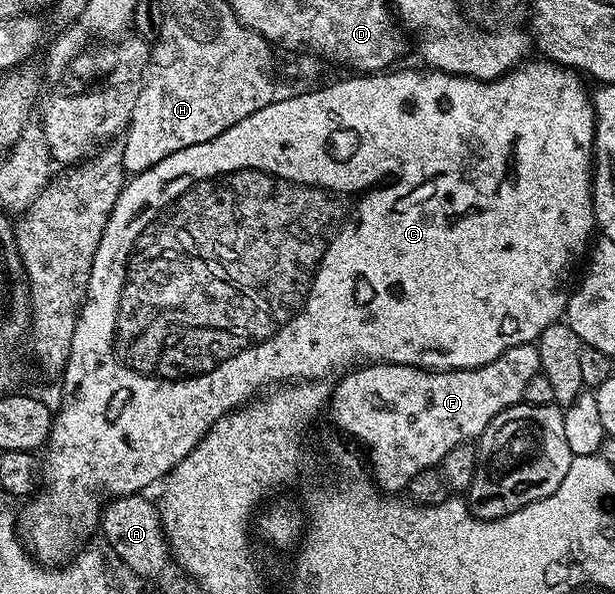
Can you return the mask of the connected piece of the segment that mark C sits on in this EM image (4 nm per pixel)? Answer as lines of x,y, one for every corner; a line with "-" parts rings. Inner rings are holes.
527,61
518,67
514,67
513,70
508,71
506,75
499,79
488,80
466,79
464,75
450,75
444,71
430,69
422,69
423,71
395,71
399,69
391,69
386,73
359,73
351,77
355,79
337,80
332,87
319,87
316,91
307,91
304,95
291,95
288,99
276,98
274,103
265,105
265,109
257,109
257,113
245,117
245,121
237,121
237,125
233,125
225,133
213,137
213,141
205,141
201,145
189,145
189,149
177,149
177,153
169,153
169,157
165,157
165,161
157,161
157,165
132,174
124,182
123,192
117,197
117,205
113,205
111,216
105,225
101,241
97,245
97,253
93,257
93,269
89,277
91,302
79,308
79,320
73,333
71,352
67,358
67,366
61,372
63,400
59,403
59,409
57,407
54,412
51,435
48,436
45,450
41,455
42,486
38,488
34,498
27,501
32,501
32,503
25,504
23,512
18,512
17,515
17,530
24,544
38,562
44,565
59,565
68,560
76,550
75,542
79,539
79,527
83,531
91,531
94,527
96,530
100,526
101,504
104,502
103,495
107,495
106,497
138,495
144,489
147,489
143,487
151,487
155,482
158,484
160,481
166,480
169,472
198,445
201,437
205,437
208,429
221,417
225,417
228,411
237,411
240,407
252,402
258,396
255,394
258,393
259,387
267,387
270,383
287,385
292,381
323,381
328,378
327,374
330,371
335,371
338,367
343,367
342,369
350,368
356,361
396,363
397,365
409,365
410,367
424,367
426,371
473,369
501,357
501,353
505,353
510,347
516,347
522,343
535,343
539,335
545,333
545,329
549,329
549,325
558,323
564,318
569,291
568,288
563,288
563,278
566,277
567,270
571,267
571,258
574,255
581,254
583,250
583,254
588,250
589,244
592,242
591,230
594,232
597,227
595,206
591,200
593,150
595,147
595,105
589,91
587,95
587,87
582,83
584,80
576,72
560,67
558,63
548,61
531,62
-
227,167
259,167
259,171
263,171
263,183
267,183
267,187
259,187
259,175
255,175
255,179
251,179
251,171
247,171
247,251
251,251
251,235
255,235
255,251
323,251
323,275
319,275
319,283
315,283
315,295
311,295
311,303
307,303
307,311
303,311
303,315
299,315
299,319
295,319
295,323
291,323
291,327
287,327
287,331
283,331
283,335
279,335
279,339
271,339
271,343
263,343
263,347
255,347
255,351
247,351
247,355
239,355
239,359
231,359
231,363
223,363
223,367
219,367
219,371
215,371
215,375
207,375
207,379
195,379
195,383
151,383
151,379
139,379
139,375
131,375
131,371
123,371
123,367
111,367
111,323
115,323
115,299
119,299
119,283
123,283
123,255
127,255
127,247
131,247
131,239
135,239
135,235
139,235
139,227
143,227
143,223
147,223
147,219
151,219
151,215
155,215
155,211
159,211
159,203
163,203
163,199
171,199
171,195
175,195
175,191
183,191
183,187
187,187
187,183
191,183
191,179
203,179
203,175
211,175
211,171
227,171

